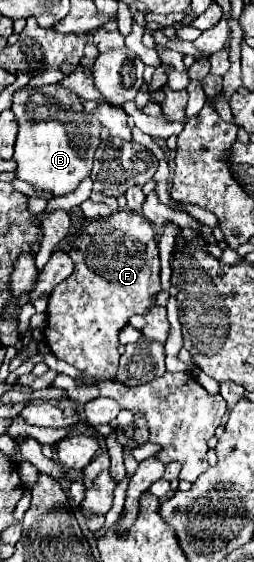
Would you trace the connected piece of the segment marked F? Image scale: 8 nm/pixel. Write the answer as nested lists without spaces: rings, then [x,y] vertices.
[[[115,211],[105,219],[91,219],[85,221],[81,233],[77,235],[69,257],[73,259],[75,271],[55,285],[49,305],[47,305],[47,319],[43,327],[43,337],[51,353],[81,373],[95,379],[95,383],[103,383],[115,377],[119,365],[119,333],[123,325],[129,323],[129,317],[137,313],[147,313],[151,309],[155,295],[161,291],[159,285],[159,249],[155,243],[155,229],[151,223],[133,211]]]

